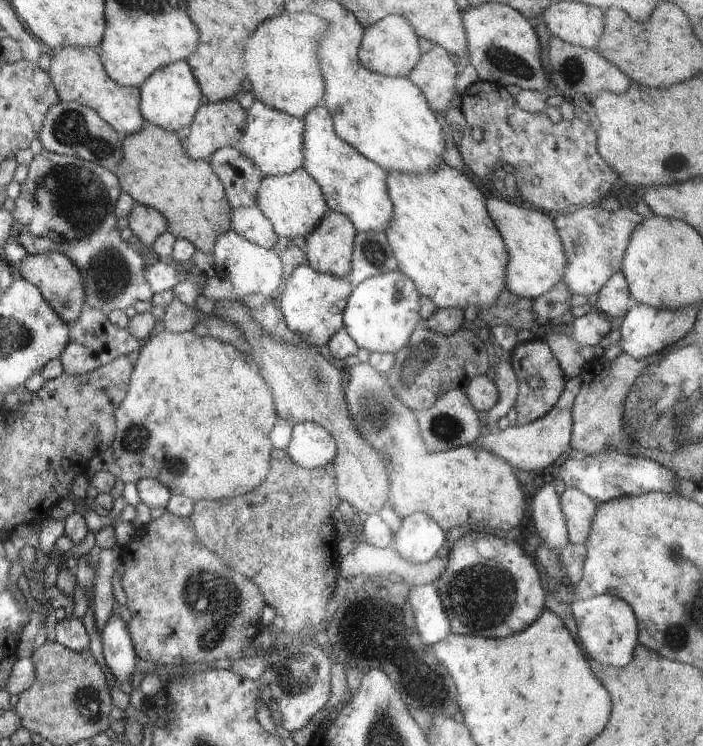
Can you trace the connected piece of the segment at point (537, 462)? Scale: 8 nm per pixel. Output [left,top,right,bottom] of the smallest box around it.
[470,376,580,471]

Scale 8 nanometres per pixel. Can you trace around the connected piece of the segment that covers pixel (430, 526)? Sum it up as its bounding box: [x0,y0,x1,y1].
[391,513,446,564]

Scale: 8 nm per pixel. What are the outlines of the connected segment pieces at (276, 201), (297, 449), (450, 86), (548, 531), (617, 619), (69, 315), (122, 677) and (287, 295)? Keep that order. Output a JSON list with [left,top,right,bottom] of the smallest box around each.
[[257,166,330,242],[286,421,337,469],[407,44,459,116],[531,483,569,554],[571,595,638,668],[18,251,86,324],[101,611,139,683],[276,262,353,347]]

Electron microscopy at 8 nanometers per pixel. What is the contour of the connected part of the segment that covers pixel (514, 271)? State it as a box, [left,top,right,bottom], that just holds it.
[486,198,567,300]

